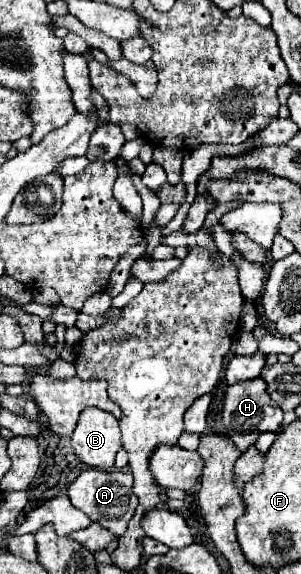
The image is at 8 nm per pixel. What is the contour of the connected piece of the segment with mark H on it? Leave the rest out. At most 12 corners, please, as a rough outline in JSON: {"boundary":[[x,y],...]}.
{"boundary":[[262,377],[226,389],[222,429],[244,453],[282,409]]}

